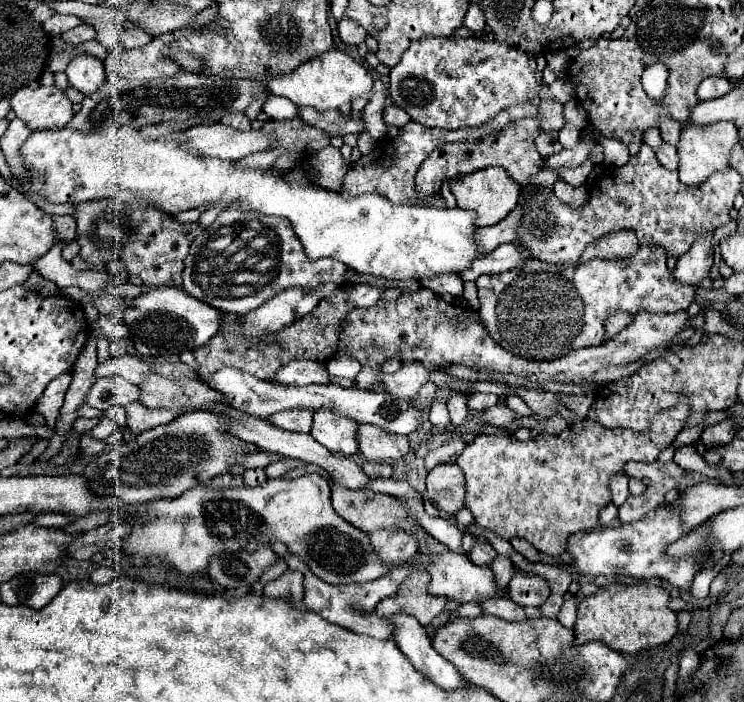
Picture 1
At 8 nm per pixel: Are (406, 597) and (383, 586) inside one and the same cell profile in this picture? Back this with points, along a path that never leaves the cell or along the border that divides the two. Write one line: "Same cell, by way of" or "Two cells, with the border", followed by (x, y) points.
Two cells, with the border (386, 618), (376, 615), (376, 605), (386, 597), (398, 593), (399, 588), (409, 577), (409, 574), (421, 568)

